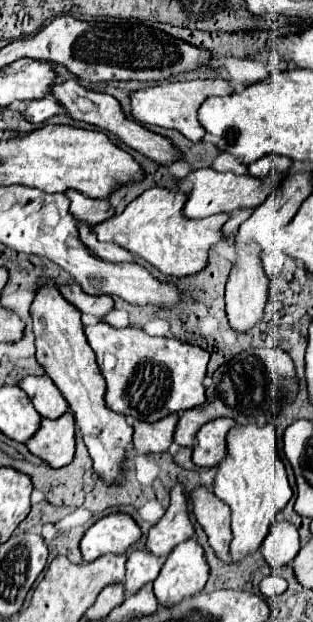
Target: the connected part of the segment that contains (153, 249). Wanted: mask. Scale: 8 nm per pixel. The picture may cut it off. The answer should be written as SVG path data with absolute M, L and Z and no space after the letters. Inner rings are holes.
M153 187L133 199L123 213L109 217L109 221L93 225L93 233L99 241L111 241L119 247L135 253L145 259L153 267L157 267L163 275L185 277L197 273L207 263L207 251L213 243L217 243L221 235L221 225L229 219L229 215L211 215L203 221L193 221L183 215L183 205L187 197L181 191L167 191L163 187Z

